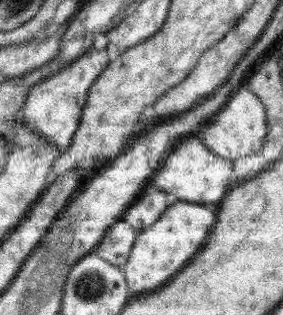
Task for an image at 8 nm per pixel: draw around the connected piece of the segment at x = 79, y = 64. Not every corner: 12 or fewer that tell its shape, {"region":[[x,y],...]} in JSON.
{"region":[[88,50],[27,92],[21,121],[60,151],[109,63]]}

